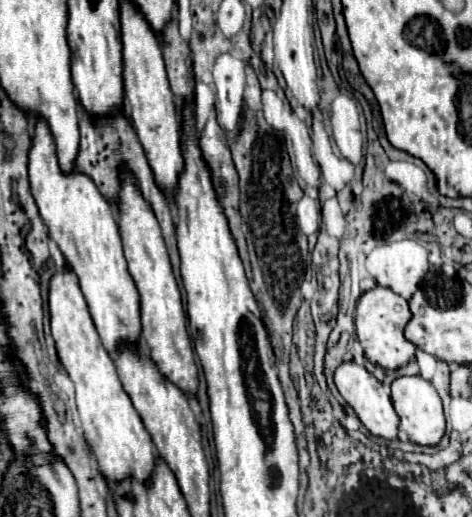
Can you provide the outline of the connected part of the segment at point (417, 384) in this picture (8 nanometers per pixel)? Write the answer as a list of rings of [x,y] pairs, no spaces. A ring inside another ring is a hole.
[[[401,376],[391,384],[391,400],[401,418],[401,430],[409,436],[413,444],[419,446],[437,446],[445,434],[445,416],[443,404],[431,382],[421,376]]]

